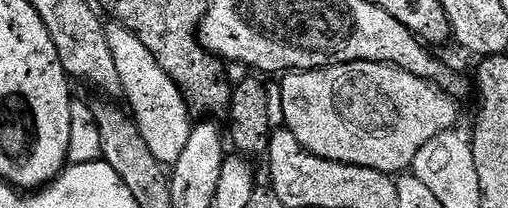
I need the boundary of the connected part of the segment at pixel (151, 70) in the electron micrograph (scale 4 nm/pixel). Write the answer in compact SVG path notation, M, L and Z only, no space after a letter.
M112 25L107 32L110 53L122 77L124 95L132 106L130 114L138 125L140 136L146 145L150 145L150 153L154 153L158 162L165 165L176 163L178 157L182 157L182 149L186 149L186 141L190 141L194 126L184 94L174 85L174 81L170 81L170 77L166 77L164 70L154 61L150 49L146 49L146 45L142 45L132 31Z

